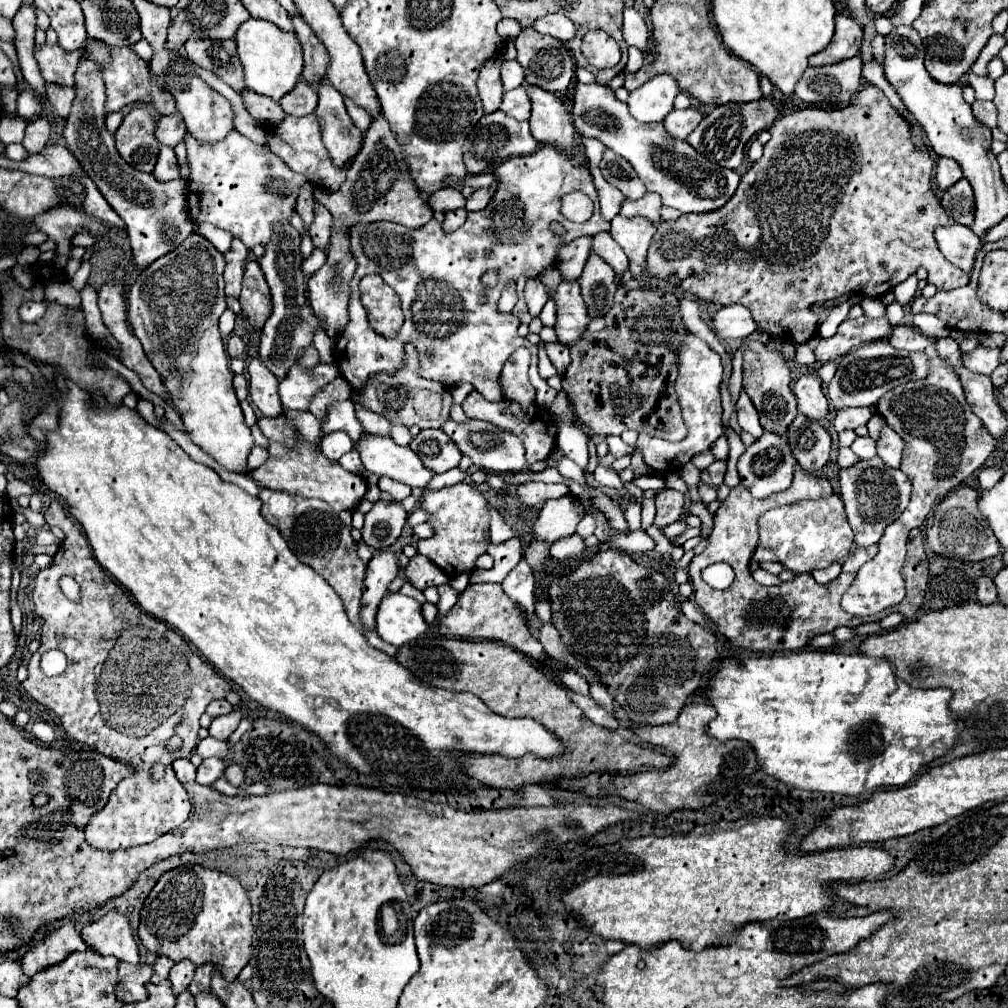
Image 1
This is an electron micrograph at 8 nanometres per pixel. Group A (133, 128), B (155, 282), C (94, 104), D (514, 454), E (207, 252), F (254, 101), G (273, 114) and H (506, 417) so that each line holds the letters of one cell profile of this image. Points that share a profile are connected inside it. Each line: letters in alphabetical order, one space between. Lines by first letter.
A
B E
C
D
F G
H

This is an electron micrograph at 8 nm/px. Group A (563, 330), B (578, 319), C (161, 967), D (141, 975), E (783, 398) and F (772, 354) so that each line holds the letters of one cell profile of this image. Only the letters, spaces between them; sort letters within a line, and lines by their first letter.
A B
C
D
E F

